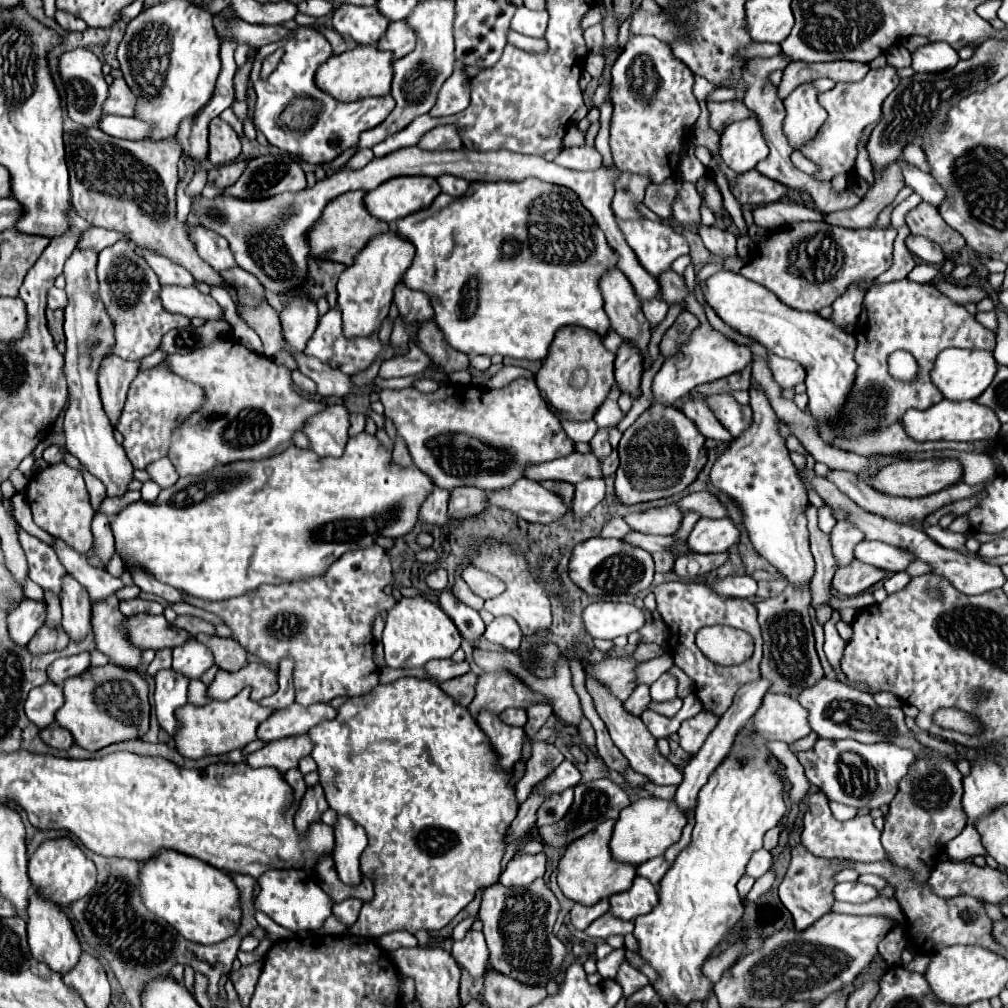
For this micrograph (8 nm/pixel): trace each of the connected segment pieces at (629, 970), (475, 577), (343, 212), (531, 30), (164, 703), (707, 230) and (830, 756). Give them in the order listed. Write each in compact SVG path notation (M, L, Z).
M625 962L625 964L619 968L615 980L623 986L623 994L625 994L625 996L631 996L635 990L643 988L645 984L649 984L649 980L647 980L639 970L635 970L633 966L629 966L629 962Z
M469 566L463 570L463 580L477 596L481 596L485 600L493 598L505 590L505 584L497 576L489 574L485 570L477 570L475 566Z
M355 190L355 192L345 192L343 196L337 196L333 202L329 202L321 214L321 218L315 222L313 230L309 230L307 238L309 238L309 254L311 258L321 258L327 262L341 262L345 266L353 264L353 258L359 250L365 248L365 244L377 236L389 230L389 224L383 220L377 220L375 216L371 216L365 210L363 204L363 190Z
M519 8L511 20L511 30L533 38L543 38L547 30L547 12L533 12L529 8Z
M159 670L155 674L155 710L159 724L173 736L179 728L175 710L187 704L189 678L175 670Z
M699 224L697 226L697 232L705 244L705 248L719 256L719 258L725 258L725 256L735 256L735 234L727 232L727 230L719 230L717 226L705 226L705 224Z
M819 738L817 744L809 750L809 752L799 752L799 762L805 768L805 776L809 778L809 782L813 786L817 786L829 800L847 804L847 806L855 806L855 808L863 808L871 802L877 802L877 806L881 804L889 804L893 800L893 796L897 794L897 784L899 780L907 774L907 768L913 764L915 754L911 750L893 746L891 742L875 742L875 744L861 744L857 740L827 740L827 738Z

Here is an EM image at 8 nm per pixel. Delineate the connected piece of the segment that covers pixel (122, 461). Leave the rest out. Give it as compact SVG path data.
M77 248L65 262L65 292L67 306L65 312L65 336L67 336L67 354L65 354L65 376L69 384L69 408L65 414L63 430L67 436L67 450L81 460L81 464L105 484L107 496L123 496L129 482L133 480L133 466L123 452L123 446L113 438L113 426L103 410L99 388L97 388L97 370L101 360L111 354L113 348L113 322L107 316L105 306L97 294L97 252Z

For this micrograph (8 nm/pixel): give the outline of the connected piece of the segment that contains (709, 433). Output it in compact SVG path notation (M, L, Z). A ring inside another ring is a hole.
M691 392L689 398L693 398L693 400L687 400L681 410L683 410L683 414L697 426L697 430L701 430L701 434L703 434L705 438L713 438L713 440L731 444L735 438L729 434L729 430L725 430L725 428L719 424L719 420L713 416L713 412L705 406L701 394Z

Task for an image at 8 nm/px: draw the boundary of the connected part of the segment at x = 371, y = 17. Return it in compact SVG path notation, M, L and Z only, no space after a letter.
M343 4L333 20L331 26L339 34L351 36L357 44L369 44L375 46L377 40L385 34L389 20L377 10L377 6L355 6L355 4Z

